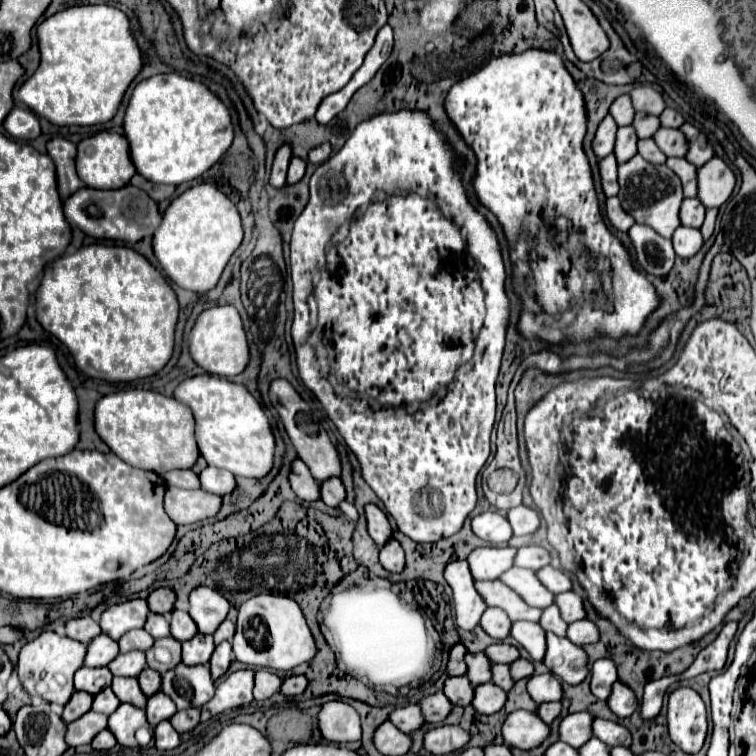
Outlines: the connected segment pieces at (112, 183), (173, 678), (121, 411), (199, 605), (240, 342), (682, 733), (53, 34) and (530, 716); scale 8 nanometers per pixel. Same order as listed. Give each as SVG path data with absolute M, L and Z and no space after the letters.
M99 132L91 138L81 140L77 150L79 150L79 154L77 154L77 174L89 188L99 188L99 190L121 188L121 186L129 184L129 180L135 176L135 164L131 160L129 140L123 134Z
M179 664L175 670L163 674L163 688L173 698L179 710L203 708L215 696L215 682L209 666L185 666Z
M135 388L103 396L95 406L95 428L121 460L141 470L165 474L175 468L193 468L199 458L191 410L153 390Z
M199 586L189 596L191 602L191 618L195 618L195 624L199 626L201 634L215 634L219 624L227 618L231 604L225 596L221 596L217 590Z
M215 306L205 310L197 318L195 328L191 332L191 356L209 374L233 378L245 372L251 358L251 350L249 350L241 314L237 312L235 306Z
M679 686L669 696L669 736L689 754L697 754L707 738L707 708L701 696L689 688Z
M73 6L37 26L41 64L19 88L17 98L35 114L57 126L93 126L109 122L143 68L141 48L133 36L131 20L119 8Z
M517 710L507 716L503 724L503 738L507 746L531 750L541 746L551 734L551 726L545 724L535 712Z

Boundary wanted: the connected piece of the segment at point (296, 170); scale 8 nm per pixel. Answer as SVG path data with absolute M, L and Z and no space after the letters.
M293 158L291 160L291 166L289 166L289 172L287 172L287 182L299 182L303 176L305 176L305 170L307 170L307 162L303 158Z

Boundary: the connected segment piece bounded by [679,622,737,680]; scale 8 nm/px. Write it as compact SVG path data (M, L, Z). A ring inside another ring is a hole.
M727 622L723 626L723 630L719 632L719 636L707 648L703 648L699 652L695 662L679 678L687 680L687 678L699 676L703 672L719 672L719 670L723 670L723 666L727 662L727 650L729 650L729 644L731 644L735 632L737 632L737 622Z

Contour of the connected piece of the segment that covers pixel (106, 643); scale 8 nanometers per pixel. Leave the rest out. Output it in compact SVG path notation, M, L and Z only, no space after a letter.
M99 634L99 638L93 638L93 642L87 644L85 666L91 666L91 668L107 666L111 660L117 658L117 654L119 654L119 644L107 634Z

